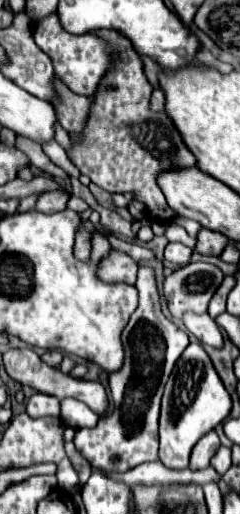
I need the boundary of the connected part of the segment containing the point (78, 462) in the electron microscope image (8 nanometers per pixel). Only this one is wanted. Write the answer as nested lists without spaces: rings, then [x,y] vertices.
[[[67,443],[65,445],[65,451],[67,451],[67,455],[69,455],[69,459],[73,461],[73,467],[75,467],[75,471],[79,473],[79,491],[75,491],[74,494],[77,494],[81,491],[83,485],[89,479],[89,475],[91,475],[91,471],[93,471],[93,467],[87,463],[87,459],[73,447],[73,443]]]

